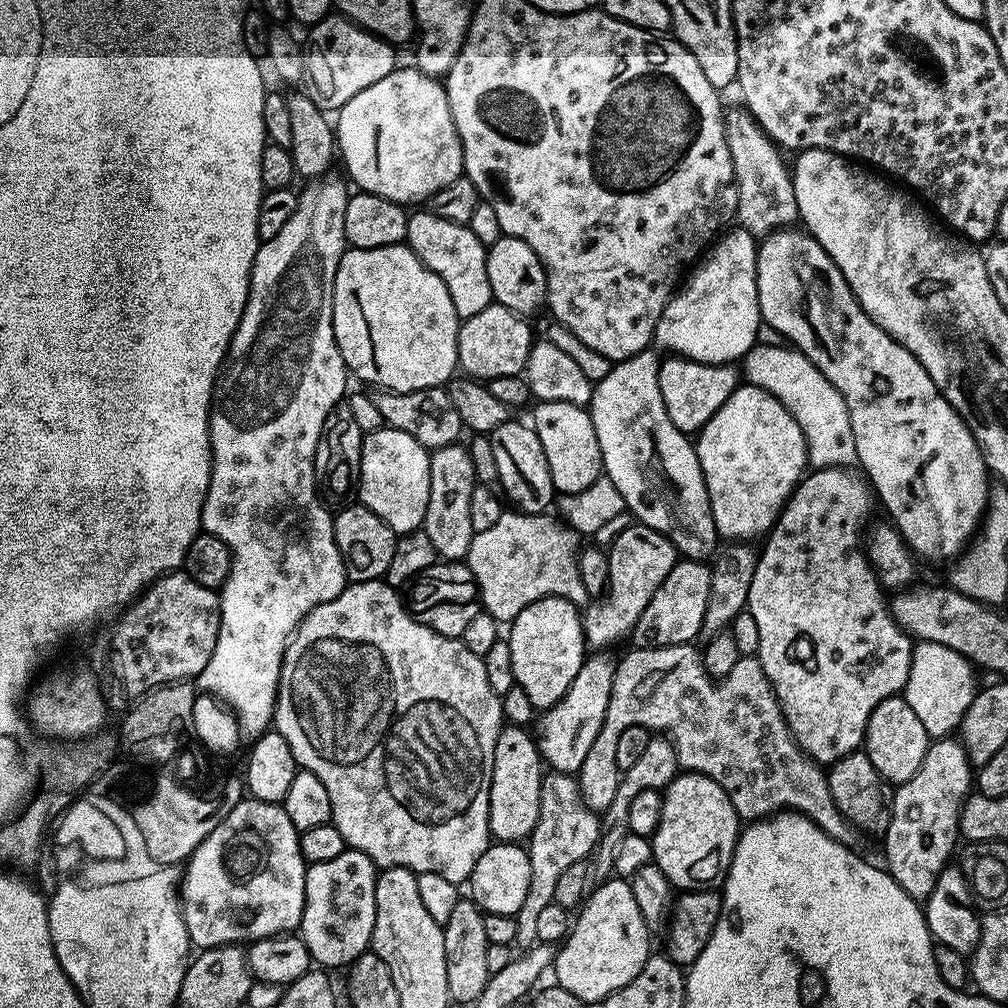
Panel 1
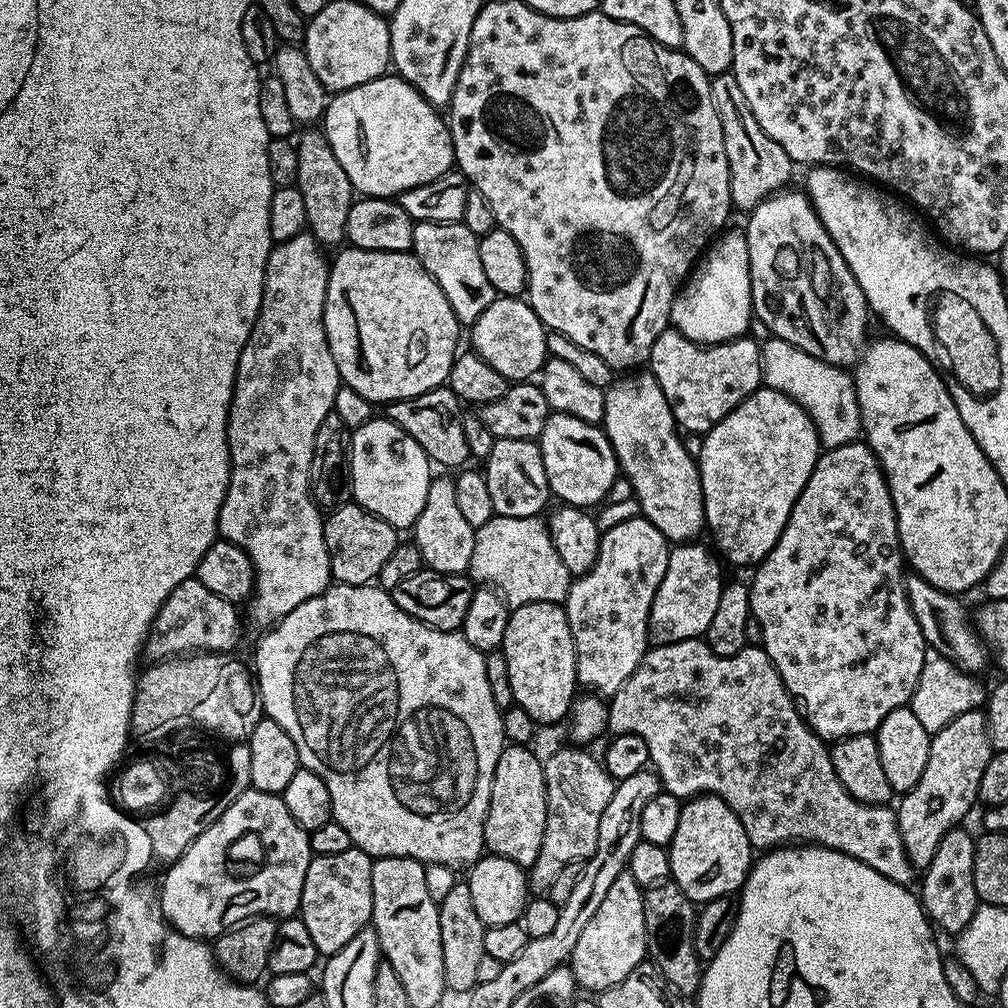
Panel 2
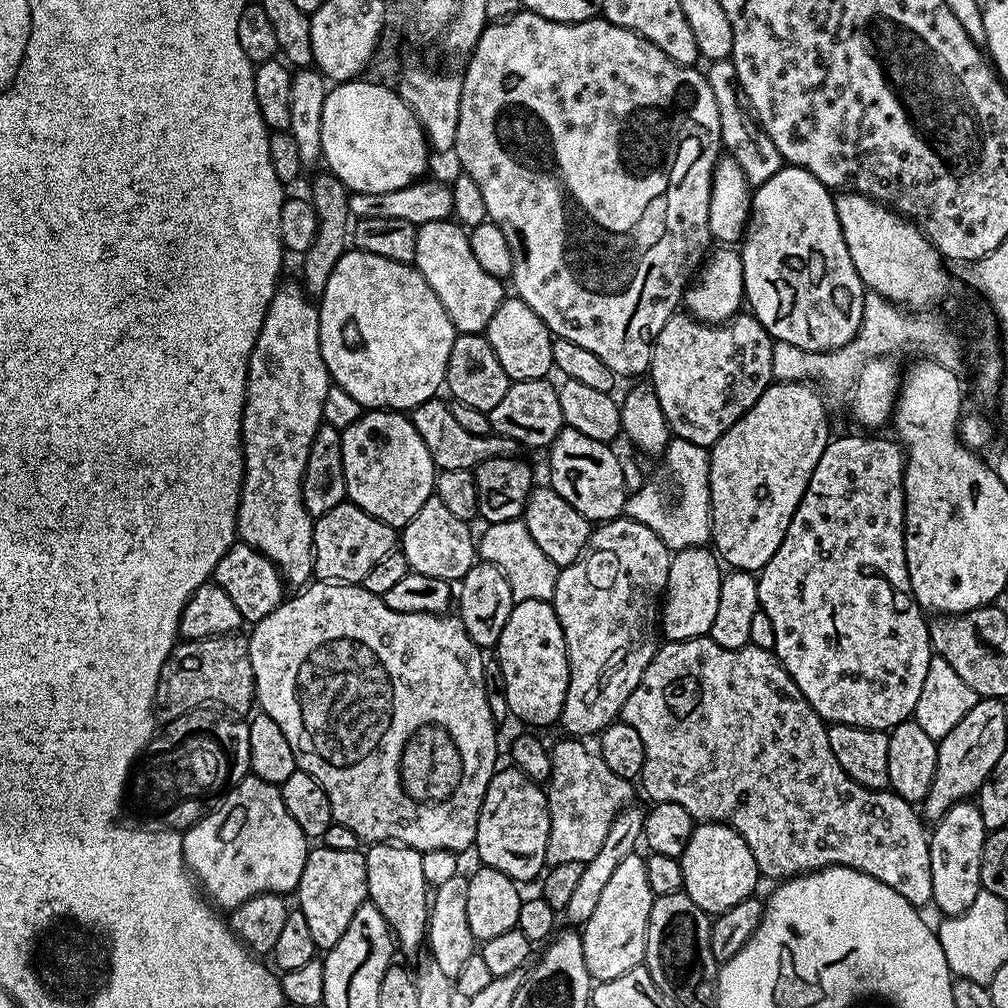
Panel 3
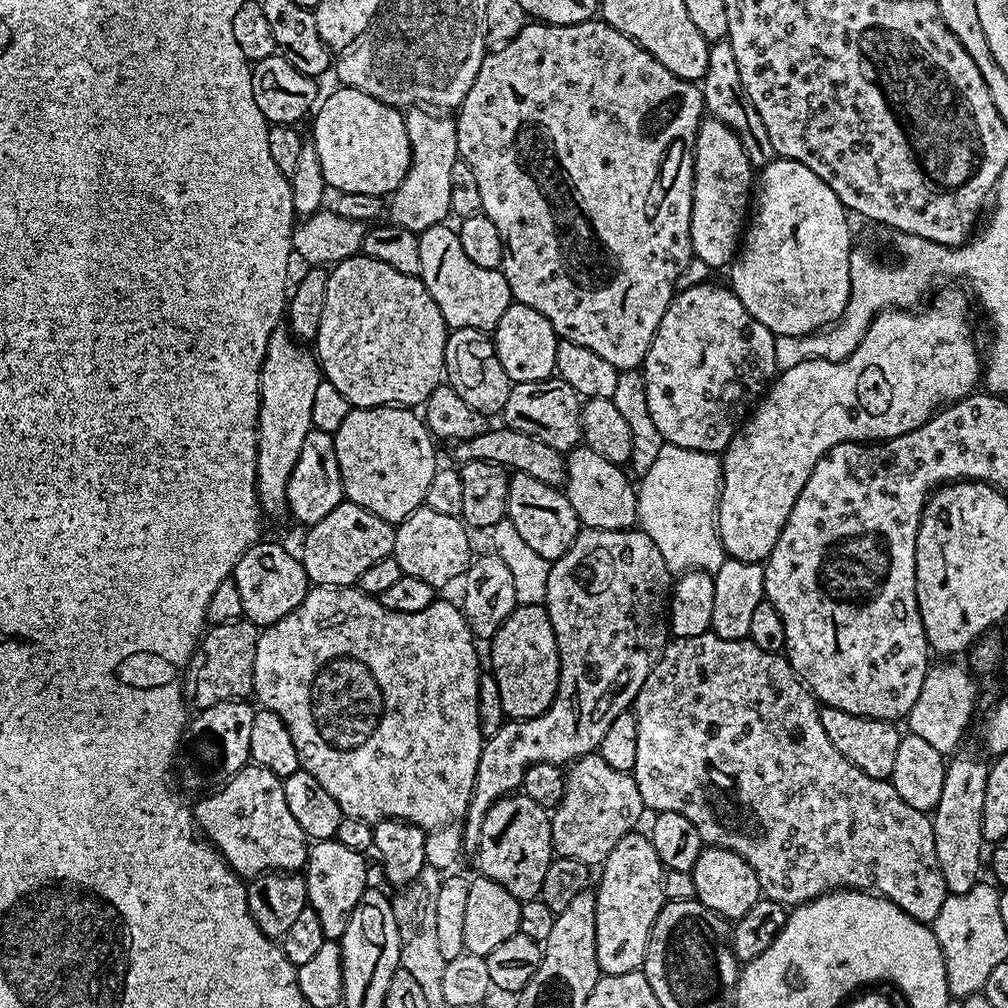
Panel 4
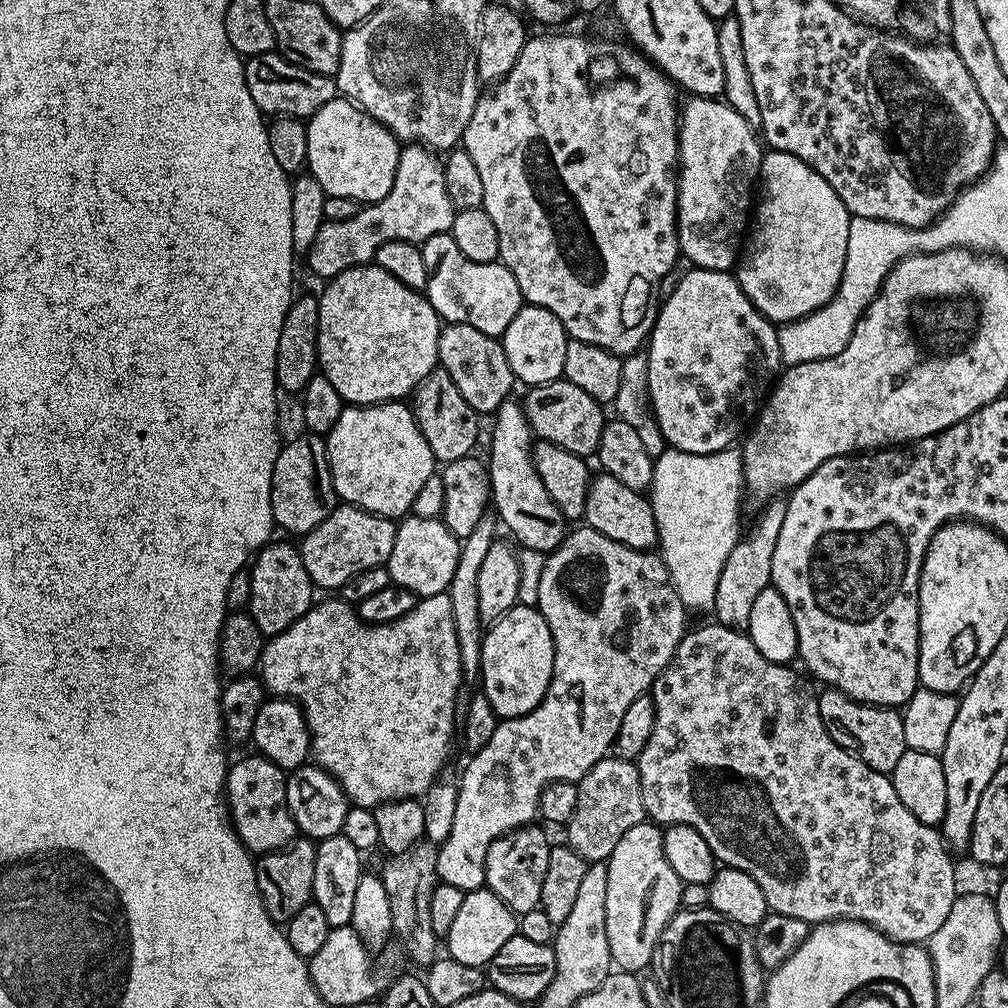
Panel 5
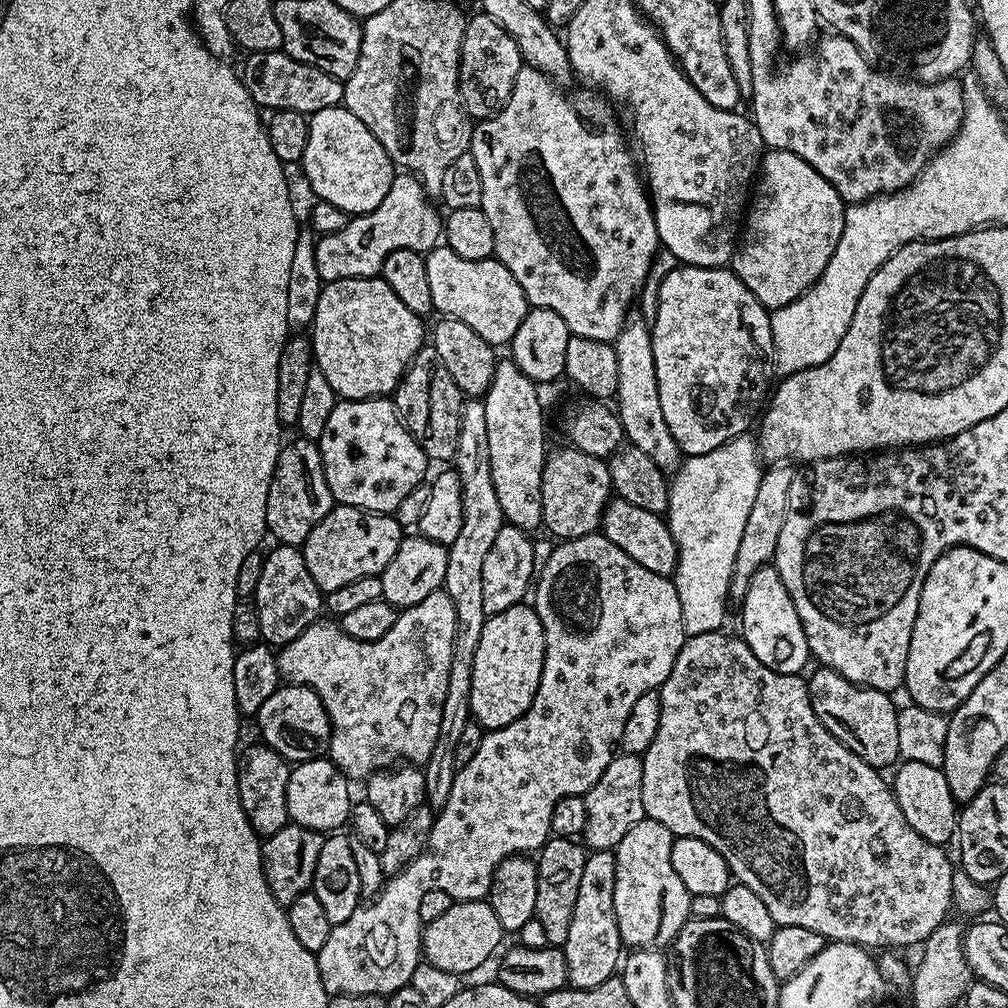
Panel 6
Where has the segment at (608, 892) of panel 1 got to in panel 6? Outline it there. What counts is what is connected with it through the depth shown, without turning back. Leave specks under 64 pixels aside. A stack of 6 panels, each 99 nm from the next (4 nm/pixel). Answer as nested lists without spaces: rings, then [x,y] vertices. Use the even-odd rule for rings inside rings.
[[[645,818],[626,830],[622,842],[618,842],[614,850],[614,918],[618,918],[621,945],[629,949],[660,950],[671,945],[692,916],[690,902],[693,896],[686,890],[686,886],[682,886],[682,878],[678,878],[674,866],[670,866],[673,839],[672,832],[666,830],[662,822]]]

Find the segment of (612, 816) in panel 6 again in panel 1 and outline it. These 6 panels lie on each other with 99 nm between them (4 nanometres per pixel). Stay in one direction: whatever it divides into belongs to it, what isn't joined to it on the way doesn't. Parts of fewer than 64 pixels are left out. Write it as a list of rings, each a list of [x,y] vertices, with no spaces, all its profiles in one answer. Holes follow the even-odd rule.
[[[545,771],[540,781],[537,824],[526,840],[530,858],[530,890],[526,890],[526,902],[522,902],[514,917],[516,944],[521,949],[527,950],[537,943],[538,917],[546,906],[554,903],[554,886],[558,886],[558,878],[566,866],[588,860],[595,853],[601,831],[601,817],[583,800],[577,777],[566,772]]]

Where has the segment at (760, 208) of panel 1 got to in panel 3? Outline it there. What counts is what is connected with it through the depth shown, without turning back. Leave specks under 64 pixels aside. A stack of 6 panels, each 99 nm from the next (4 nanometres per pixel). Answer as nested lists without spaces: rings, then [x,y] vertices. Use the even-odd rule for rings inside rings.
[[[732,59],[714,60],[707,67],[708,85],[714,94],[714,102],[718,102],[720,142],[723,151],[732,156],[734,162],[738,162],[749,185],[764,184],[774,178],[774,174],[778,174],[778,170],[785,167],[786,162],[778,154],[778,146],[770,142],[766,130],[757,122],[754,110],[742,90],[742,82],[738,82],[738,70],[734,70]]]

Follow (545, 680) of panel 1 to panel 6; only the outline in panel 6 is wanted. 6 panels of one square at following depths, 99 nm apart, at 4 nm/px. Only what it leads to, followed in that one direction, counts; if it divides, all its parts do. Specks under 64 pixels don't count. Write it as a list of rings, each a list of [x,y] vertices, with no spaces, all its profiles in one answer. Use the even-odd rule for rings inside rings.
[[[523,602],[489,616],[482,626],[482,638],[478,642],[478,654],[474,654],[474,670],[470,678],[470,716],[485,730],[510,726],[534,702],[534,694],[542,678],[544,665],[544,631],[535,607]]]

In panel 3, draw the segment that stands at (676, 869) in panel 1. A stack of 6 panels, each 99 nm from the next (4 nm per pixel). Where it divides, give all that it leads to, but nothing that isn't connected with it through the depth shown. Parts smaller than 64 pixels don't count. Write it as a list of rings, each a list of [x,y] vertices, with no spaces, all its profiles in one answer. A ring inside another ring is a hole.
[[[700,822],[693,827],[686,850],[678,857],[684,879],[683,891],[703,912],[719,914],[738,906],[747,896],[757,890],[756,883],[762,880],[754,854],[746,846],[746,838],[723,822]]]

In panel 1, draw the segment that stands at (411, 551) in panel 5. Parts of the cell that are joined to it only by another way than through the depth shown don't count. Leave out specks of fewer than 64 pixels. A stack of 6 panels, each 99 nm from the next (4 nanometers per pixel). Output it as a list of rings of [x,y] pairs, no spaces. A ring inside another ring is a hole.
[[[457,442],[437,448],[430,455],[430,502],[426,506],[423,531],[430,538],[437,557],[444,562],[460,562],[470,550],[473,530],[470,526],[470,494],[478,486],[474,462],[467,447]]]

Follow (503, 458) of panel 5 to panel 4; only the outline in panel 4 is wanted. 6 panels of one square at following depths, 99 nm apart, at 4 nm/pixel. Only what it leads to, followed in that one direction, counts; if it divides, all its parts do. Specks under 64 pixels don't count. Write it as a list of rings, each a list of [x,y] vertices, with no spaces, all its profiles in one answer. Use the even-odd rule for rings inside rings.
[[[518,471],[511,473],[508,482],[506,518],[514,524],[523,541],[549,562],[562,558],[582,530],[574,506],[570,506],[567,495],[560,488],[552,488],[546,482],[538,482],[538,478],[530,478],[530,474]]]

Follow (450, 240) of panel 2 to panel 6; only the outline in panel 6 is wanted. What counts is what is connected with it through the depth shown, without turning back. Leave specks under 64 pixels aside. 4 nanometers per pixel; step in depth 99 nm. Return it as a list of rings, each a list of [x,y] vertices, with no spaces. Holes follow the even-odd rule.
[[[437,246],[424,257],[426,275],[430,278],[430,298],[433,309],[441,317],[466,322],[474,334],[482,334],[486,342],[493,346],[511,345],[522,318],[529,310],[528,299],[518,286],[514,274],[495,258],[471,260],[458,258],[454,250],[447,246]]]

